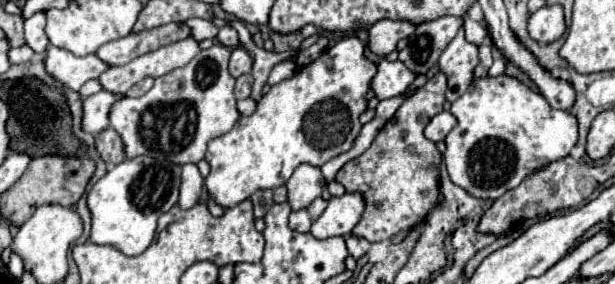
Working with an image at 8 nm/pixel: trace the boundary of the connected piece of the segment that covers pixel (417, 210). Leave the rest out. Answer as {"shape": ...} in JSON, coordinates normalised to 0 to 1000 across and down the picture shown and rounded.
{"shape":[[[712,254],[654,359],[654,373],[624,437],[605,514],[589,549],[563,570],[550,599],[546,641],[553,641],[563,676],[589,676],[595,704],[589,775],[572,810],[576,831],[595,838],[598,852],[634,845],[641,824],[673,803],[709,718],[715,718],[709,613],[719,542],[712,535],[709,507],[689,479],[689,451],[712,394],[722,387],[722,324],[725,268]]]}

